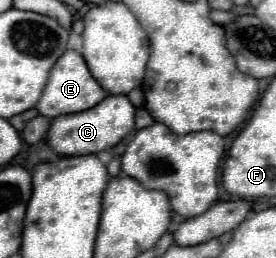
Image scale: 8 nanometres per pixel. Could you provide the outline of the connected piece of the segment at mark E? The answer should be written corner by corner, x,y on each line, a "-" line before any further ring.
66,50
64,56
60,56
60,60
52,66
48,84
42,92
42,98
38,100
36,108
42,116
56,118
62,114
74,114
74,112
84,112
88,108
94,108
106,96
108,96
106,90
102,90
102,86
92,78
84,58
76,50

